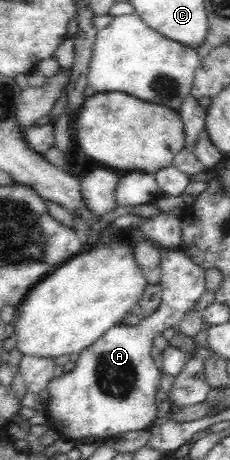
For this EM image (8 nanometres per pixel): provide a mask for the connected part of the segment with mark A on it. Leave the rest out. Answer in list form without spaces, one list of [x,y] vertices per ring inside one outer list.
[[[163,249],[161,261],[162,276],[159,285],[162,289],[159,308],[152,314],[141,316],[140,322],[134,326],[118,324],[109,328],[104,334],[85,348],[76,361],[76,367],[63,373],[48,384],[46,392],[49,395],[46,400],[46,408],[50,412],[48,426],[56,429],[60,437],[77,442],[86,438],[101,438],[103,440],[117,437],[125,432],[144,430],[154,424],[158,407],[156,395],[160,388],[161,375],[152,359],[152,348],[157,336],[163,336],[163,332],[175,327],[177,332],[179,324],[188,316],[197,315],[196,303],[207,291],[206,271],[180,249]]]

